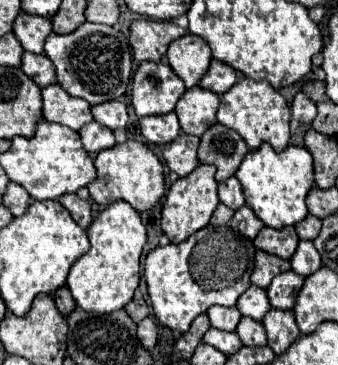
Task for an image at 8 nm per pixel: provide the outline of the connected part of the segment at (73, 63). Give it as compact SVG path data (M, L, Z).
M84 22L80 24L74 32L70 34L50 34L44 44L44 54L52 60L56 66L56 78L58 84L76 98L84 98L90 104L100 104L112 98L122 98L128 92L130 78L132 78L132 54L128 46L128 38L116 30L114 26L104 26L104 24L94 24L94 22Z

